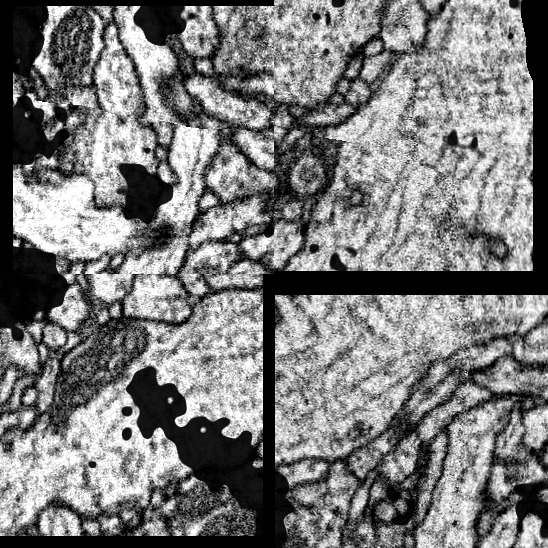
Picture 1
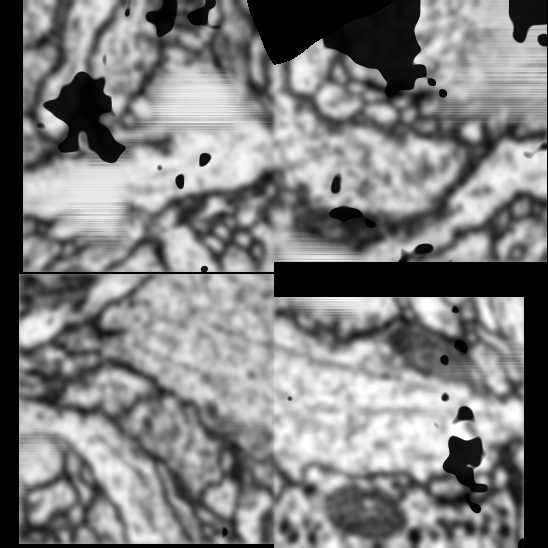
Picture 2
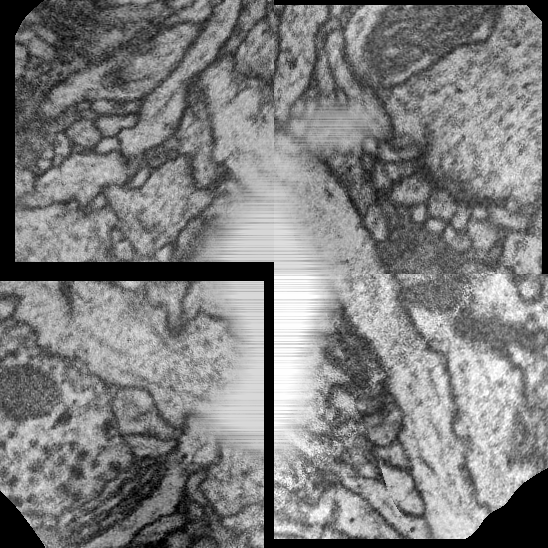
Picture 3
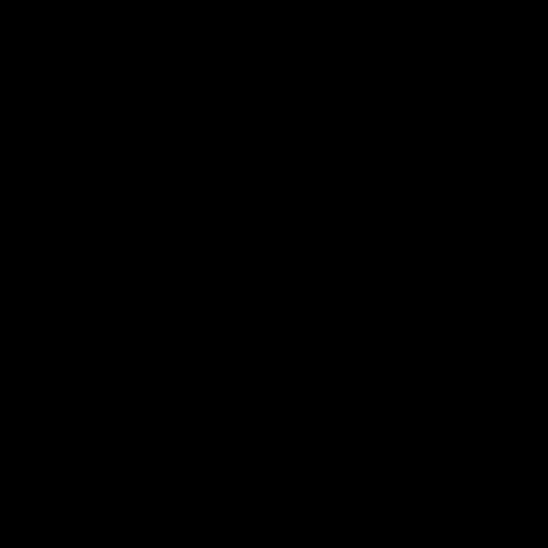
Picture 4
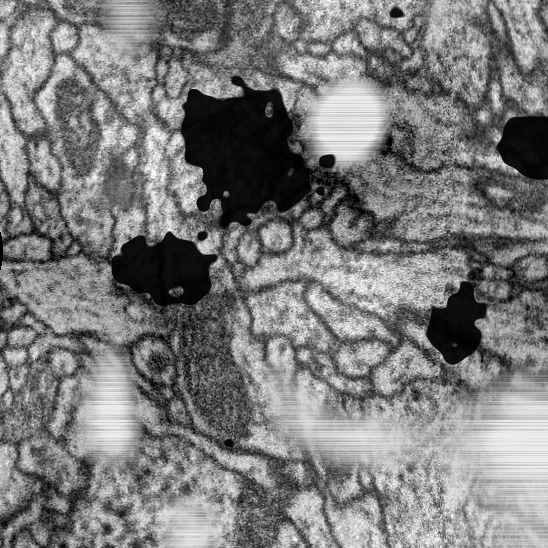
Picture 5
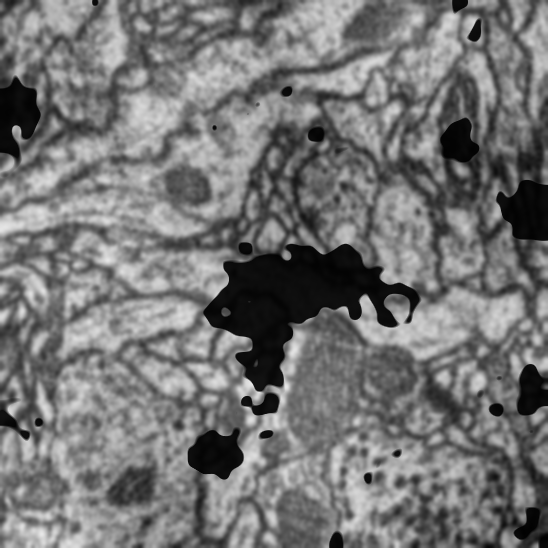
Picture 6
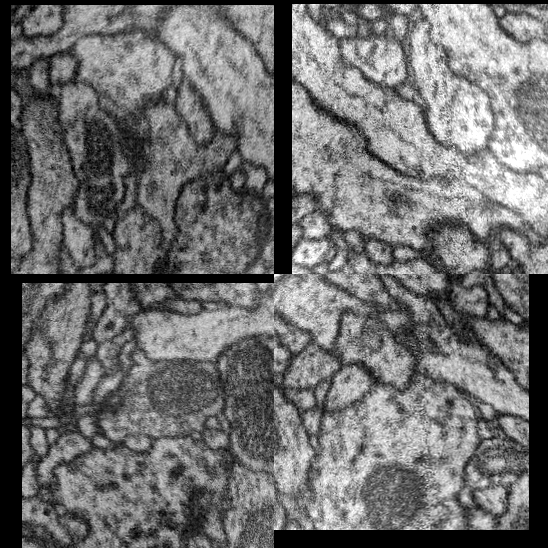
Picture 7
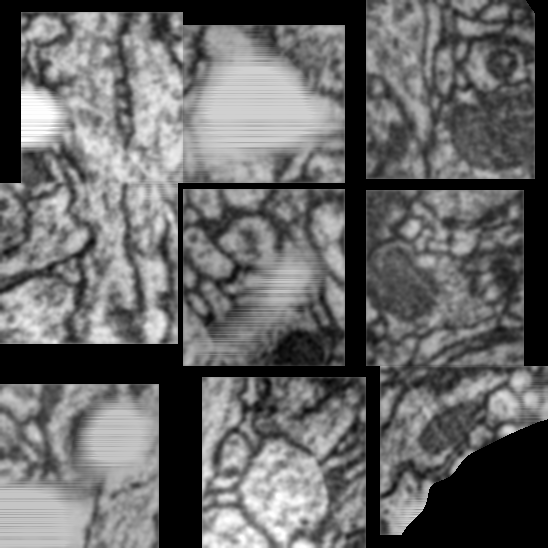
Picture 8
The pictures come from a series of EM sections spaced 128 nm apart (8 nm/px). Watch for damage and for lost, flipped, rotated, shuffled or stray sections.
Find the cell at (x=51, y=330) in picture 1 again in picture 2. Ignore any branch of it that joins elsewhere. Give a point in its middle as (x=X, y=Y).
(x=468, y=311)

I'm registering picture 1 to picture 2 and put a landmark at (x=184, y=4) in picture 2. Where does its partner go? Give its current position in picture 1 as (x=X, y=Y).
(x=67, y=65)

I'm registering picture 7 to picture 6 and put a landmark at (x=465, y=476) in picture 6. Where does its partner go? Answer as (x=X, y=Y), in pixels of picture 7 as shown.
(x=112, y=477)

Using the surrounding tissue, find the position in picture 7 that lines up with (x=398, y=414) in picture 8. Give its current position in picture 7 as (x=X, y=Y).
(x=76, y=287)

